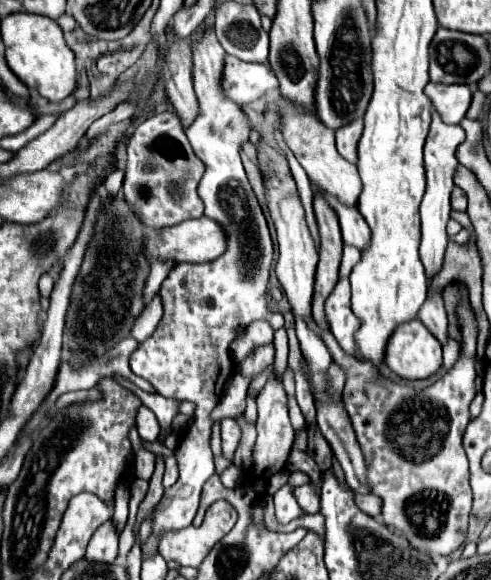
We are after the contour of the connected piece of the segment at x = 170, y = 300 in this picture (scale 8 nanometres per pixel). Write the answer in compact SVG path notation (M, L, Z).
M197 26L197 30L193 30L193 36L189 36L191 42L191 50L193 50L193 88L195 94L199 98L199 116L195 118L195 122L185 128L185 136L193 148L193 152L197 154L197 158L205 164L205 174L199 182L199 196L205 204L205 216L213 218L215 222L219 222L223 226L223 230L227 232L229 244L227 244L227 252L207 264L177 264L171 274L167 276L167 280L161 286L161 298L163 298L163 318L157 324L155 332L139 344L139 348L131 354L131 370L145 378L147 382L153 384L153 388L165 396L165 398L179 398L179 400L193 400L197 404L195 416L193 416L193 424L189 426L189 430L185 432L179 448L175 450L175 456L179 460L179 478L177 482L163 492L161 502L155 506L153 510L153 526L151 526L151 534L149 538L143 542L141 546L142 559L145 560L150 556L157 554L157 542L161 540L161 534L169 532L169 530L181 530L185 526L189 526L195 518L195 512L199 508L199 496L201 496L201 488L205 484L205 480L209 476L215 474L215 464L213 464L213 454L209 448L209 434L211 434L211 426L213 420L209 418L211 410L219 404L223 388L227 378L233 374L233 362L229 356L229 346L231 342L237 338L237 330L239 328L247 328L251 322L255 320L267 320L271 322L271 327L276 331L284 326L284 317L279 314L279 310L271 310L267 306L269 300L269 292L267 292L267 280L269 280L269 268L271 268L271 258L273 258L273 244L271 244L271 236L269 236L269 228L265 222L265 216L257 204L257 198L249 186L249 180L245 176L243 164L241 164L241 156L239 150L245 144L245 140L249 138L251 126L245 120L245 114L241 110L239 104L227 100L221 92L221 74L223 74L223 56L225 50L219 46L215 34L213 34L213 26L209 26L209 30L201 30L201 26Z

